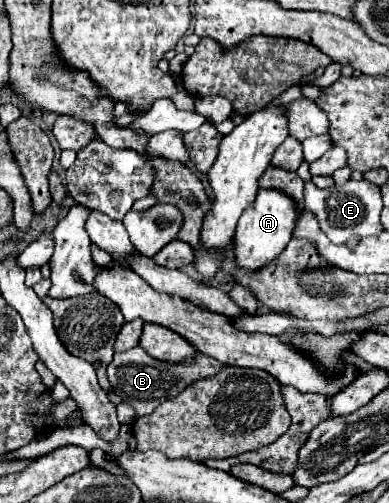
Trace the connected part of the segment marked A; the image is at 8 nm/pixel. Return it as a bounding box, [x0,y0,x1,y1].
[235,188,297,270]

